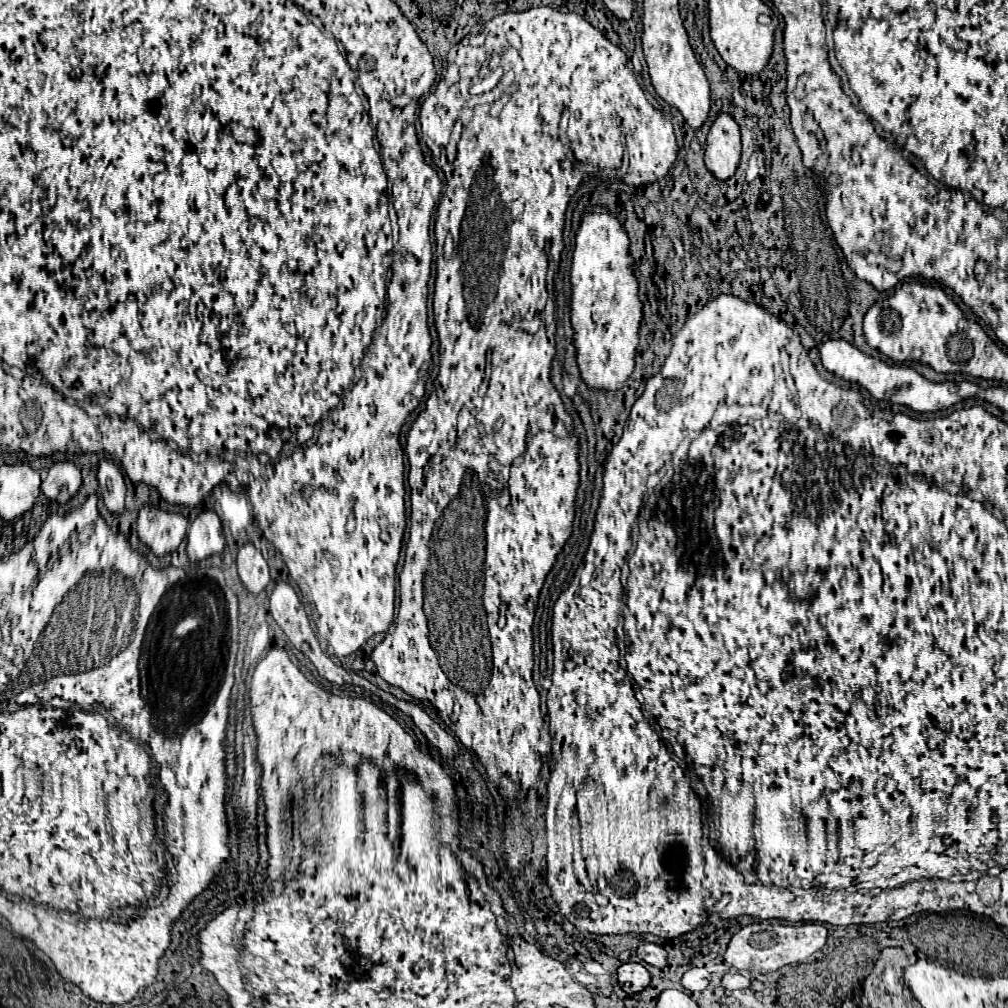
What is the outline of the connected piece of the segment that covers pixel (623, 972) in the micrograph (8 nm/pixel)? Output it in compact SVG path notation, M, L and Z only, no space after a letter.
M625 963L619 967L617 975L619 975L619 987L627 995L641 993L651 983L651 975L641 963Z

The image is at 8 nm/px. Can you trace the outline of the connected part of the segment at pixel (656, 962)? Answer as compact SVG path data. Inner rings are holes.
M641 943L637 949L637 957L653 967L663 967L667 961L667 951L655 943Z

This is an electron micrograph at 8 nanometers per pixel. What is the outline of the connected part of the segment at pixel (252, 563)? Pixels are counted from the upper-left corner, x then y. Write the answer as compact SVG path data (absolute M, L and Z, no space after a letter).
M245 543L239 553L237 553L237 569L243 585L251 593L261 593L267 583L271 581L269 577L269 567L267 561L263 559L261 551L253 547L253 543Z

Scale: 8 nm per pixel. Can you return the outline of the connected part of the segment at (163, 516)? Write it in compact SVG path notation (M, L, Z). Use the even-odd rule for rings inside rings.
M145 505L139 511L137 519L137 533L139 539L157 555L169 555L177 551L179 543L187 535L189 521L179 513L167 513L157 507Z

